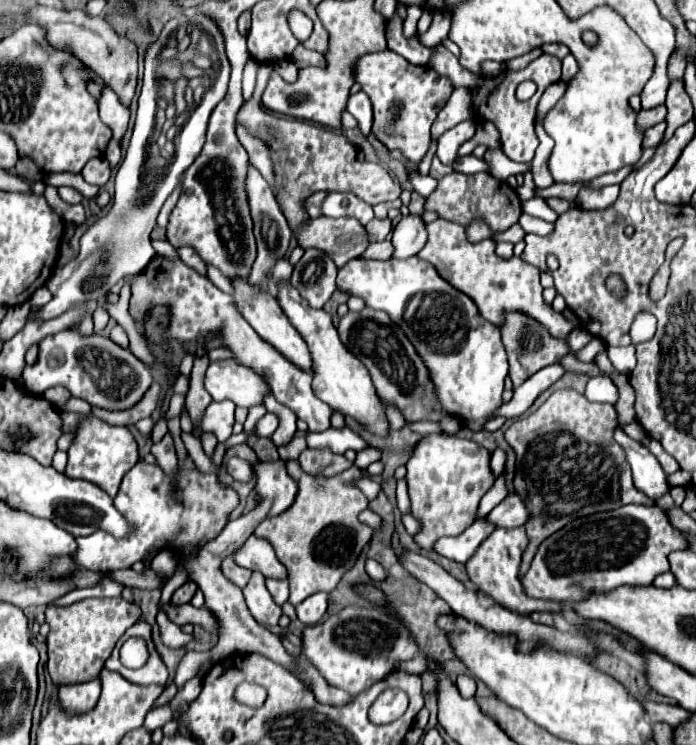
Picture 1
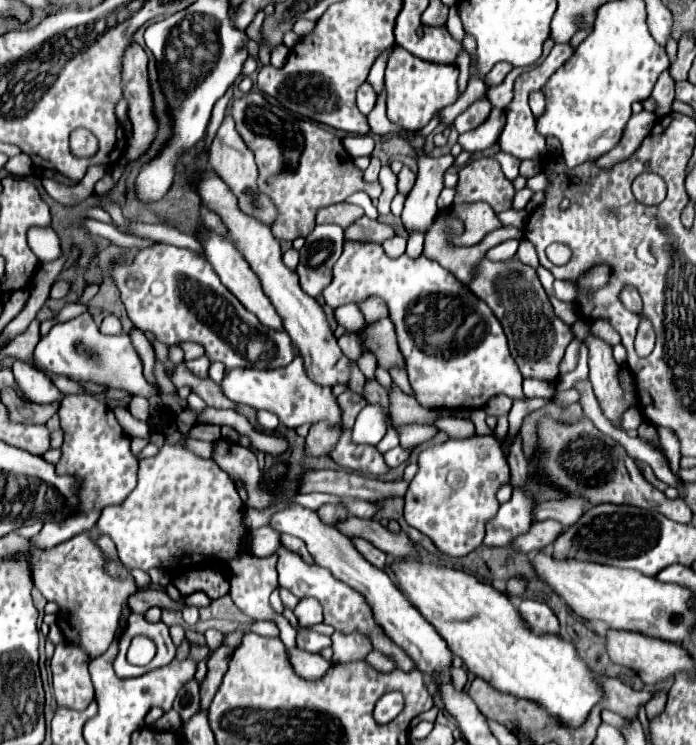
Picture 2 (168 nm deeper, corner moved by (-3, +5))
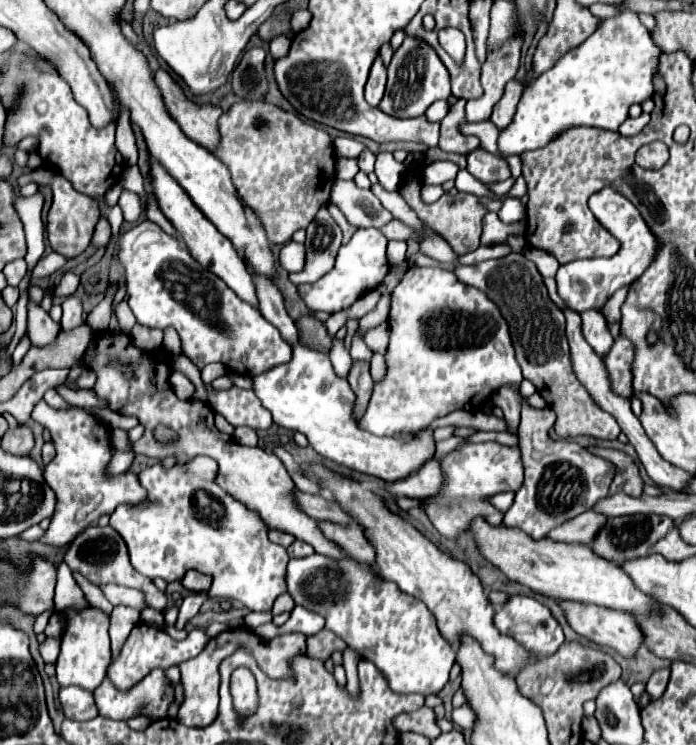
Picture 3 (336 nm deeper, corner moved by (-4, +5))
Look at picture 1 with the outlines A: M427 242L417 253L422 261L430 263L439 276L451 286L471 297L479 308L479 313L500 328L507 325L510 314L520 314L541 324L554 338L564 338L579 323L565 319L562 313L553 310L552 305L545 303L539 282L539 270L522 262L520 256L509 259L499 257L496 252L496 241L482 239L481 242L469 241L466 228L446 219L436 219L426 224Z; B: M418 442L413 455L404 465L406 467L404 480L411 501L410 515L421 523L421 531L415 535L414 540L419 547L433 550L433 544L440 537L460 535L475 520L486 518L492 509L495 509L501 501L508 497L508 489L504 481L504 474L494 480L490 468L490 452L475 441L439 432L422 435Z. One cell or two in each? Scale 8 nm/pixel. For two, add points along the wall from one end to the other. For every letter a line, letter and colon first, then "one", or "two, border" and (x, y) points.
A: one
B: two, border (494, 480), (493, 484), (478, 502), (476, 519)

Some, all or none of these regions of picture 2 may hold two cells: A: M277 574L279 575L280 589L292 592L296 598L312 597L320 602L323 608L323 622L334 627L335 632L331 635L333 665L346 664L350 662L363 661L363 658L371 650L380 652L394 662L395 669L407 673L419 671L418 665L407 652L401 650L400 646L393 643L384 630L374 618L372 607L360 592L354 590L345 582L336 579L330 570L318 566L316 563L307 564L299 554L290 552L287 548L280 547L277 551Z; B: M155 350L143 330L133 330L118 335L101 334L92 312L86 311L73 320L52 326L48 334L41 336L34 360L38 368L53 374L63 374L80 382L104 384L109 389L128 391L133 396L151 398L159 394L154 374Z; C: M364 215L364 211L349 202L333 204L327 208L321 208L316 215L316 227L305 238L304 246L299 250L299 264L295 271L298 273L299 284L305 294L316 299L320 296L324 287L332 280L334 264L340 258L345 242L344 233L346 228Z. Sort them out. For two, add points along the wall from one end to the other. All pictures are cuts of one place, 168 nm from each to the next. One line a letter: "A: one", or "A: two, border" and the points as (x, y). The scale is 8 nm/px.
A: two, border (335, 631), (361, 633), (371, 643), (373, 649)
B: two, border (127, 333), (134, 353), (141, 362), (145, 379), (156, 386)
C: two, border (317, 225), (336, 224), (344, 230)

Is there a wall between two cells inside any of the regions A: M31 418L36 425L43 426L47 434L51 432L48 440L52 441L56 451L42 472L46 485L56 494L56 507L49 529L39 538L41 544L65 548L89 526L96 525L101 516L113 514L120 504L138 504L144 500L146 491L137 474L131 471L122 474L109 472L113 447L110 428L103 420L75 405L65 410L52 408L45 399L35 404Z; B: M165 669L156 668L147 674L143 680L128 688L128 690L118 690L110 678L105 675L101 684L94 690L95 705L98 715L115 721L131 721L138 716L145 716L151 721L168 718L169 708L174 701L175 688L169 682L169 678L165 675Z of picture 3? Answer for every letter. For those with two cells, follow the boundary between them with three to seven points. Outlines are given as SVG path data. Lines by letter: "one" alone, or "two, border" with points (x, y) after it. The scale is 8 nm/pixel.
A: one
B: one

